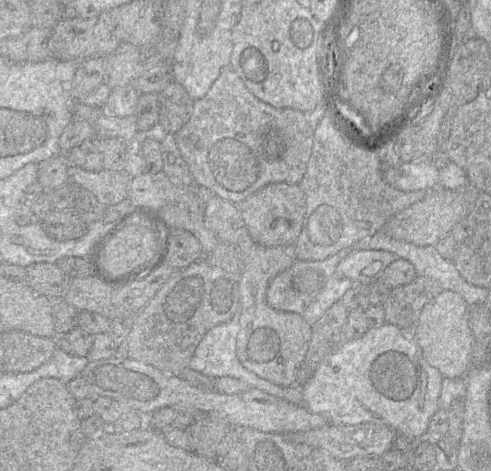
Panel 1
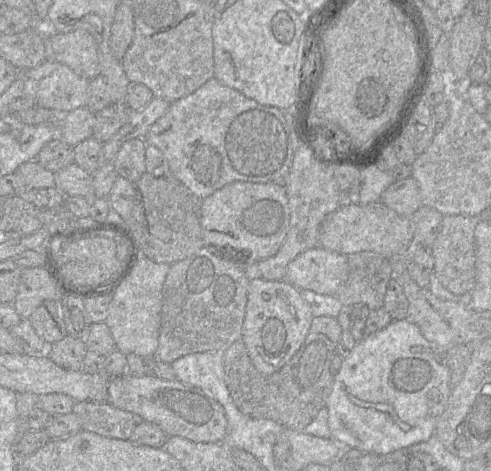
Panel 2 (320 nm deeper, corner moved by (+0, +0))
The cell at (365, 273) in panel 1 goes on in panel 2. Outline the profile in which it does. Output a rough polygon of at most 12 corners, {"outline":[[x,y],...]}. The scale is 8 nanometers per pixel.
{"outline":[[318,245],[287,265],[298,289],[334,295],[346,282],[346,255]]}

